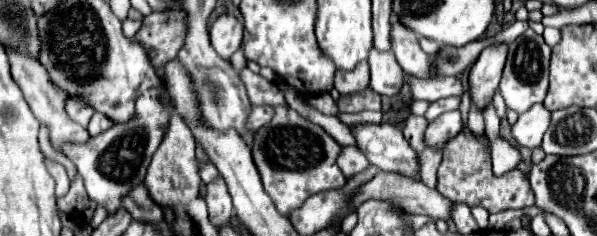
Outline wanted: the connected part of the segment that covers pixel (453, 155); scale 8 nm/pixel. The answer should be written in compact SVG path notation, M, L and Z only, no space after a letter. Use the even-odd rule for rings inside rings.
M470 128L460 130L452 140L446 142L444 158L438 168L436 190L452 202L462 202L472 206L482 206L490 214L508 208L528 208L534 206L534 192L528 182L528 172L516 168L502 176L494 176L490 155L490 140L486 134L476 136Z

